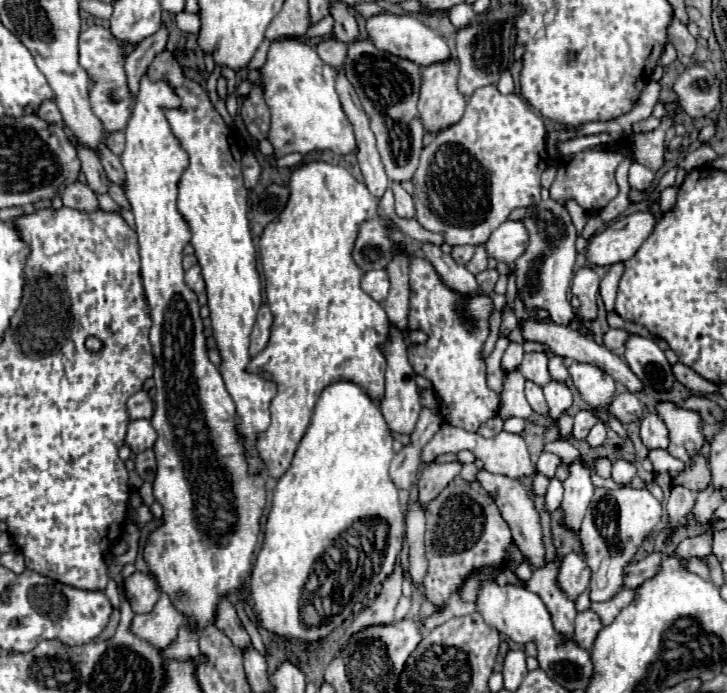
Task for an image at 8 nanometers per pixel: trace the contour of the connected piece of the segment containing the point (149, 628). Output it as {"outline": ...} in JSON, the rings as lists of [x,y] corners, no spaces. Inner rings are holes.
{"outline":[[[162,594],[152,612],[134,614],[130,632],[146,640],[154,648],[164,648],[176,640],[176,632],[184,622],[186,618],[180,612],[176,612],[176,608],[172,608],[170,598]]]}

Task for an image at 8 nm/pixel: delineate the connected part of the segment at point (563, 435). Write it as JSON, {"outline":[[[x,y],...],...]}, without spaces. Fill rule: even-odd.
{"outline":[[[562,414],[560,418],[558,418],[558,438],[560,440],[566,440],[568,436],[570,436],[570,432],[572,432],[573,428],[573,418],[570,414]]]}

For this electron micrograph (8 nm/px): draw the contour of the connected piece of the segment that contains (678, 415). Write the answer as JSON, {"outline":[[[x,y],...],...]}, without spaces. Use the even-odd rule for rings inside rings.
{"outline":[[[658,402],[656,412],[668,428],[668,454],[688,462],[702,450],[706,436],[702,434],[702,418],[698,412],[684,410],[674,402]]]}

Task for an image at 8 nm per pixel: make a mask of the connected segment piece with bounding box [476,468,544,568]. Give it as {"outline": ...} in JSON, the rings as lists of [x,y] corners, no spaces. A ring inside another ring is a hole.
{"outline":[[[478,470],[476,474],[478,484],[494,498],[502,518],[506,520],[506,524],[510,526],[512,532],[512,540],[518,544],[520,552],[524,554],[524,558],[528,558],[536,568],[544,566],[544,544],[542,544],[542,528],[540,528],[540,516],[534,508],[534,496],[530,494],[528,488],[522,486],[520,480],[512,480],[508,476],[500,476],[500,474],[492,474],[488,470]]]}

